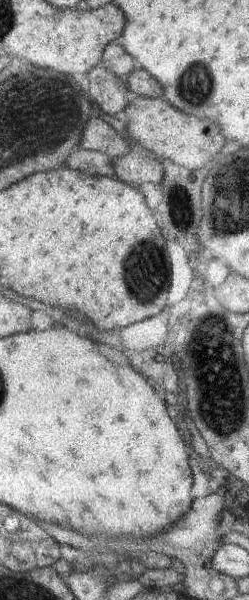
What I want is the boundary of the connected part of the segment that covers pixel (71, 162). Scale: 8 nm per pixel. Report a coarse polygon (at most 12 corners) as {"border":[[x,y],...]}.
{"border":[[76,147],[66,166],[90,175],[115,176],[108,154]]}

